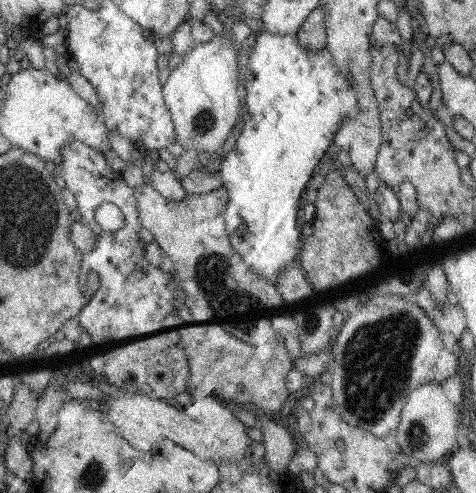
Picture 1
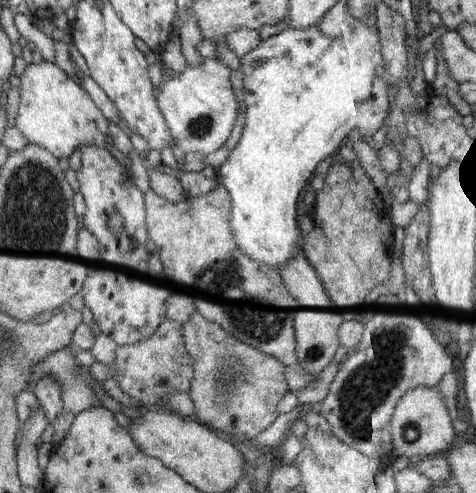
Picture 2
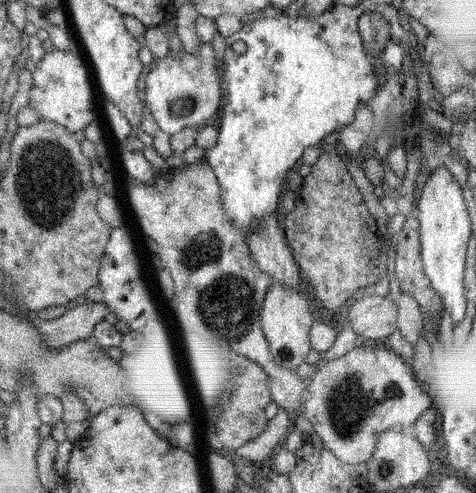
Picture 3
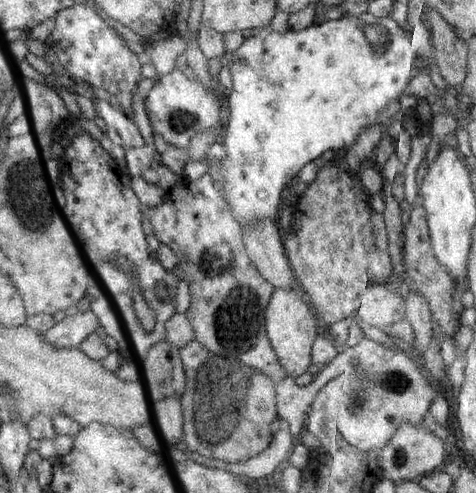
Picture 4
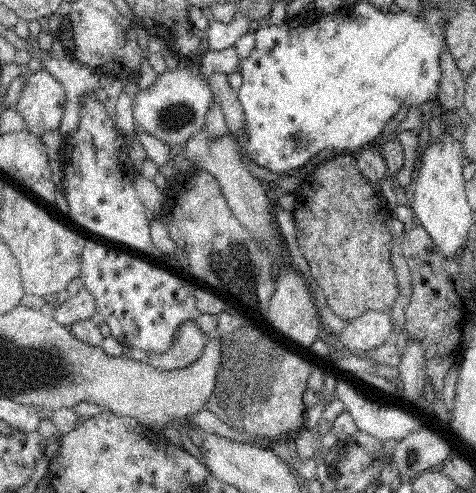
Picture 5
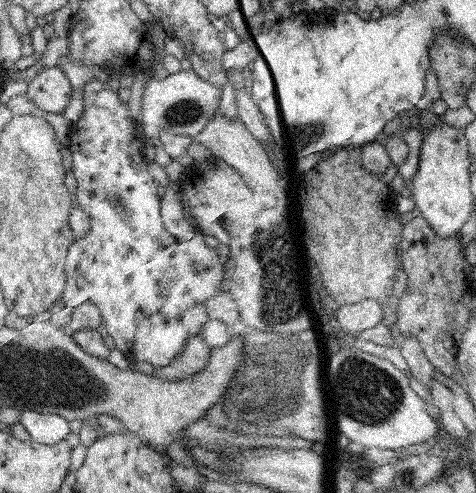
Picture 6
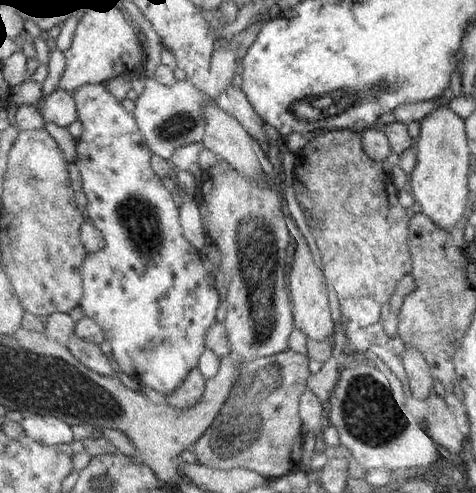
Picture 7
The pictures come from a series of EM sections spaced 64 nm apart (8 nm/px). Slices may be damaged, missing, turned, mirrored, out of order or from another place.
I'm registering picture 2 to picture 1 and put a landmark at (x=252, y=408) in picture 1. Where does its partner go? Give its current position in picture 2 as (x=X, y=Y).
(x=240, y=429)

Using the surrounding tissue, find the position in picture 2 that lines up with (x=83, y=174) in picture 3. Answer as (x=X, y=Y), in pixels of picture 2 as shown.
(x=66, y=206)

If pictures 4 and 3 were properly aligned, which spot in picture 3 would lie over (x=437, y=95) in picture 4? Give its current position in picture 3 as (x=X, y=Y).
(x=428, y=108)

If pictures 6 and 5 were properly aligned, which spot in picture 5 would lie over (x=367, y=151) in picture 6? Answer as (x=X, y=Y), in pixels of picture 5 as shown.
(x=364, y=156)

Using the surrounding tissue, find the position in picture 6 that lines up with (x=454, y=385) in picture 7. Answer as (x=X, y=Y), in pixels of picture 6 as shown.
(x=462, y=387)

